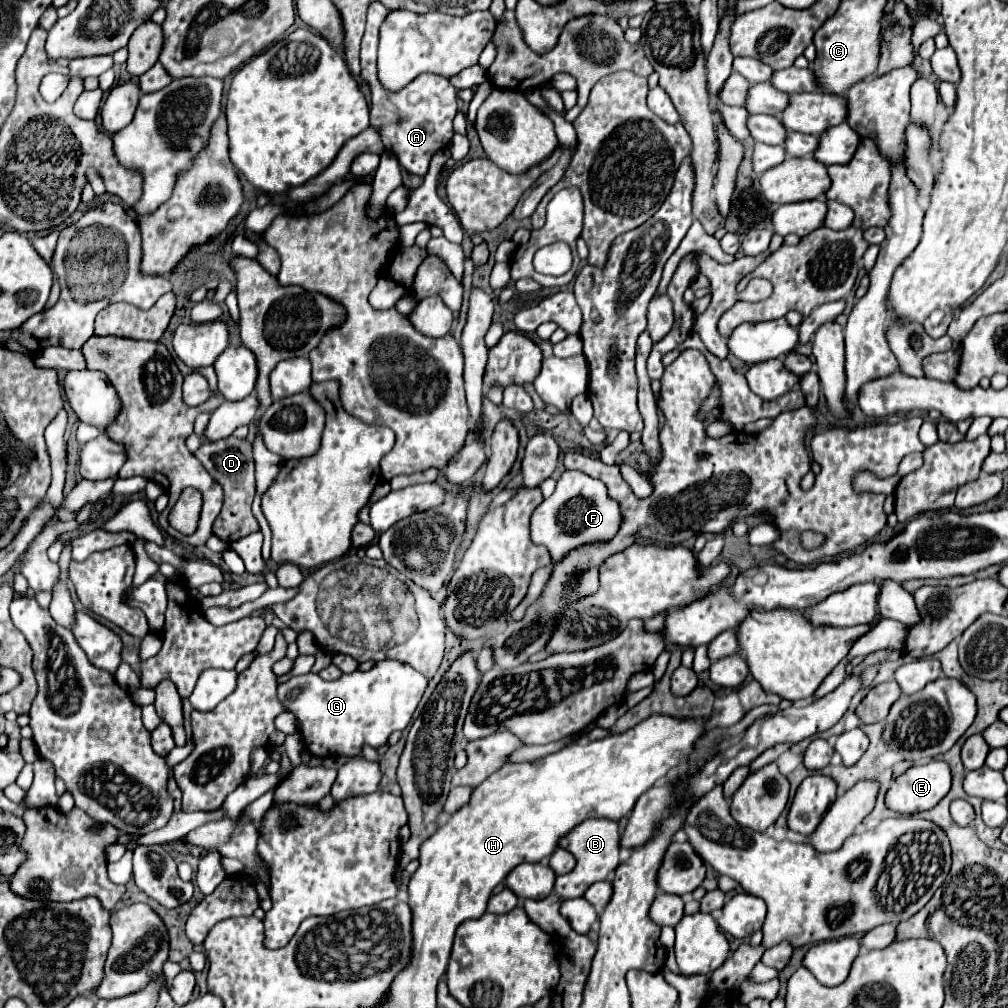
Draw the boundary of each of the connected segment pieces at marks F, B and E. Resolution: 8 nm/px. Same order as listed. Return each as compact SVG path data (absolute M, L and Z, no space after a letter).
M564 471L558 477L556 491L532 513L532 541L548 547L554 561L560 561L570 549L590 541L608 541L616 535L622 515L616 501L606 493L602 481L580 471Z
M582 821L580 825L576 825L576 829L566 833L564 839L558 841L558 845L574 855L576 867L566 875L556 877L554 893L560 899L574 899L582 897L588 885L604 881L618 867L618 841L620 841L620 829L616 821Z
M944 761L914 765L892 783L886 805L898 813L914 815L938 805L950 791L950 785L952 773Z

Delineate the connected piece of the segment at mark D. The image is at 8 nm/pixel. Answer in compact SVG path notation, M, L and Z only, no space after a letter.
M226 437L222 441L216 443L202 443L200 449L194 453L196 459L202 463L202 467L224 487L224 507L220 511L220 515L214 521L214 535L218 539L222 539L224 543L234 543L254 531L258 531L258 521L252 515L252 499L254 499L254 461L252 461L252 443L248 439L236 439L236 437Z

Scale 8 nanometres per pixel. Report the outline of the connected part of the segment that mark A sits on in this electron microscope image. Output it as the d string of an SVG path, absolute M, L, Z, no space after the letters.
M372 3L368 9L366 33L360 45L360 65L362 65L362 79L368 81L372 89L372 105L370 105L370 125L380 129L382 143L388 153L392 153L402 167L410 173L424 177L428 171L428 163L432 155L444 147L448 147L454 131L452 119L458 113L456 103L456 89L452 83L436 73L423 73L410 82L398 93L390 94L378 79L376 69L376 49L378 49L378 27L386 19L388 9L382 3Z

